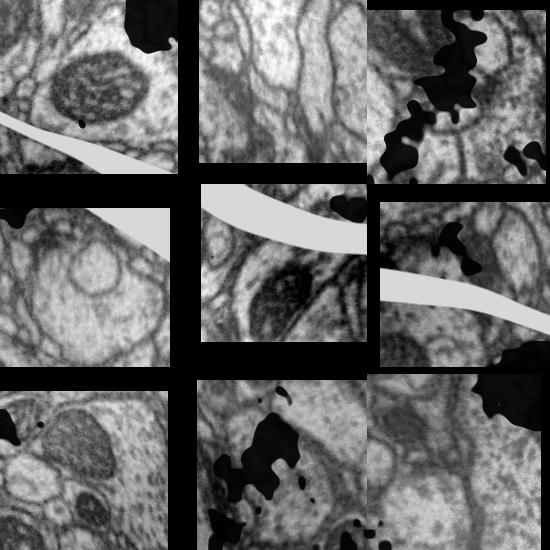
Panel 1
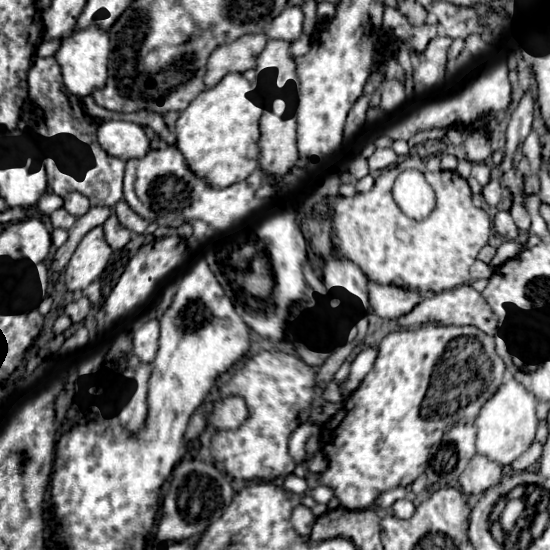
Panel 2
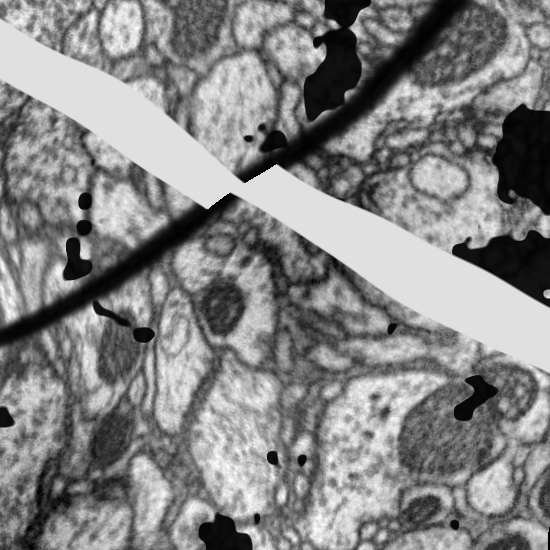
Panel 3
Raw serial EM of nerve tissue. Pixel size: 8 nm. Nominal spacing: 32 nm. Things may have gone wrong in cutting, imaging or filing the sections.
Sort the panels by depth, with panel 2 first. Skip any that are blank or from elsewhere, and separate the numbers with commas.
2, 1, 3

